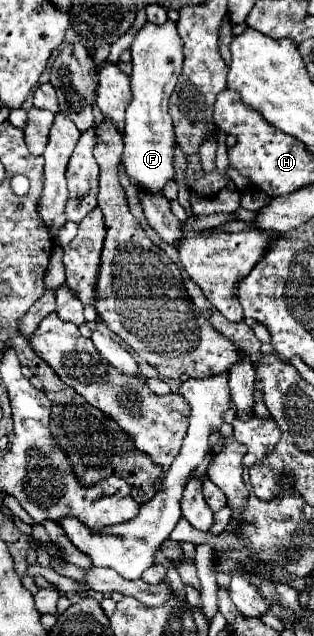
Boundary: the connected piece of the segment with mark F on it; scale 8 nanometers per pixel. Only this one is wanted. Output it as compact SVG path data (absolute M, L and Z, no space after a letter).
M167 20L165 24L145 22L131 44L131 90L133 100L125 112L123 130L123 168L127 176L149 192L163 192L169 178L175 178L173 168L173 122L169 116L169 96L183 70L183 40L177 32L177 22Z

